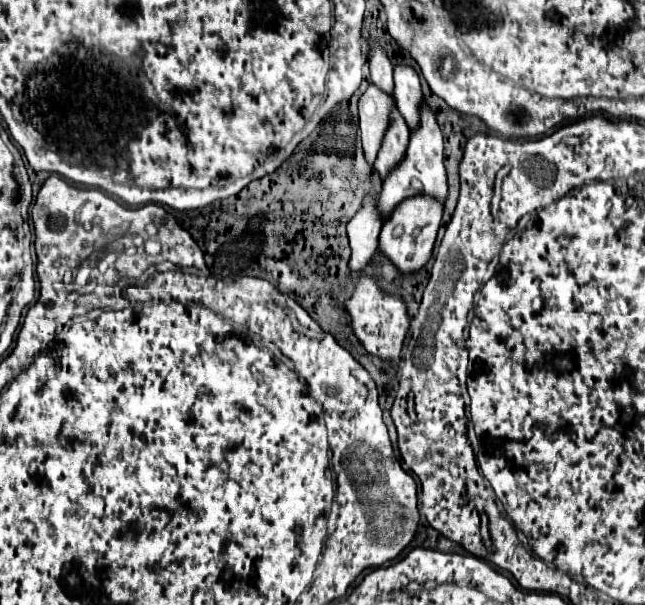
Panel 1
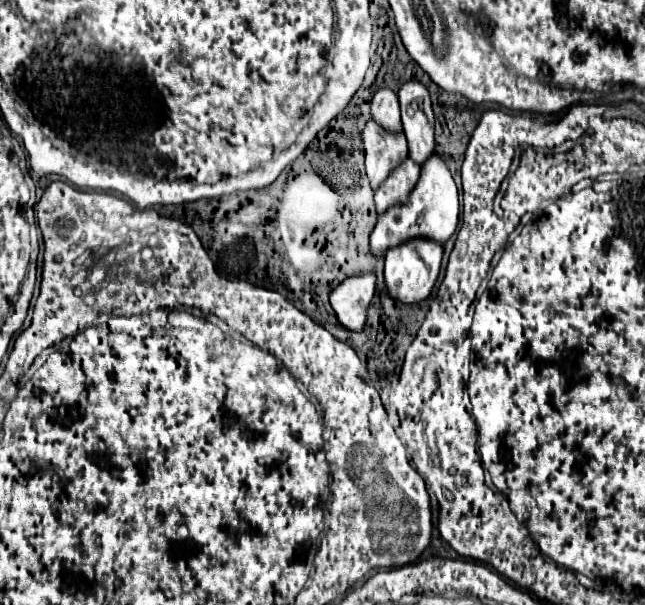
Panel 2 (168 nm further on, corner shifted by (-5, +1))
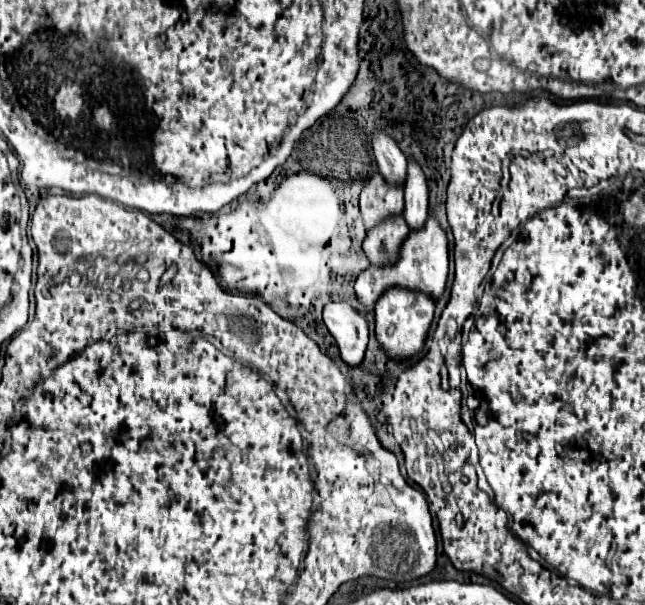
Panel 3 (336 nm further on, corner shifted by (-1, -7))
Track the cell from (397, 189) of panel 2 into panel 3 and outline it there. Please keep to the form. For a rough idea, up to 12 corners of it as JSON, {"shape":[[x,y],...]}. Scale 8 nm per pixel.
{"shape":[[390,217],[368,231],[364,253],[376,267],[400,257],[408,237],[404,217]]}

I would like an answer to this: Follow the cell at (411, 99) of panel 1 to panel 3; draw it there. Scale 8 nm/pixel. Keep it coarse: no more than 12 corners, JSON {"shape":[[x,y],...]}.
{"shape":[[408,161],[404,221],[410,231],[428,219],[428,187],[422,169]]}

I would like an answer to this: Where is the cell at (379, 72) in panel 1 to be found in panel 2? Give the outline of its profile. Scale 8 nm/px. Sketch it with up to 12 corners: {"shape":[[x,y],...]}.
{"shape":[[392,89],[372,97],[372,117],[388,131],[400,129],[400,103]]}

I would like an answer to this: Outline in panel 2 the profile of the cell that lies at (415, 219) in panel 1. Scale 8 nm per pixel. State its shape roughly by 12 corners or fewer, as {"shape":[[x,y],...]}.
{"shape":[[414,237],[386,251],[392,299],[424,301],[438,279],[442,247]]}

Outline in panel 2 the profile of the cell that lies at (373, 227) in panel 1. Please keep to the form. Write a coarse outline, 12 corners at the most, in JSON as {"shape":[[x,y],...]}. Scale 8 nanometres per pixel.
{"shape":[[376,275],[348,277],[330,293],[338,321],[362,331]]}

